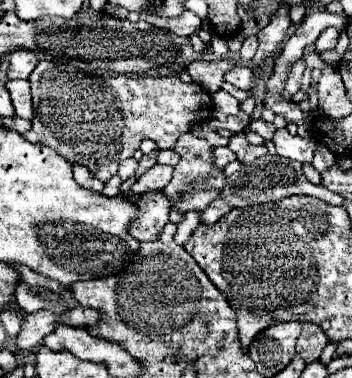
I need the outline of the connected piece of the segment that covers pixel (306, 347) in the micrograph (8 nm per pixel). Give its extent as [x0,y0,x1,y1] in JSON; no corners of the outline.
[296,324,328,362]

